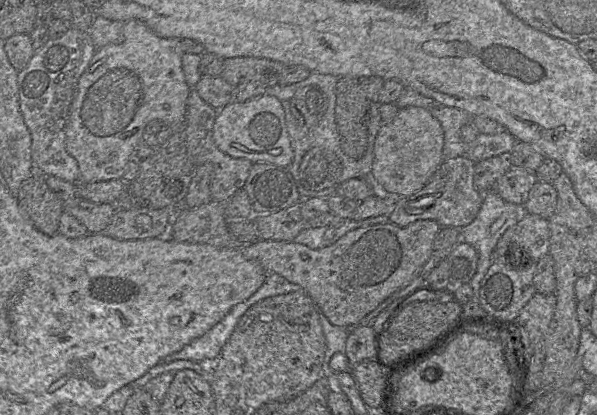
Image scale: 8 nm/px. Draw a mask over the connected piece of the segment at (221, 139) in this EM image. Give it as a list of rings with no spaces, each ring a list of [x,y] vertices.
[[[266,93],[243,103],[232,102],[218,110],[213,141],[222,152],[252,163],[269,163],[288,169],[294,158],[282,102]]]

